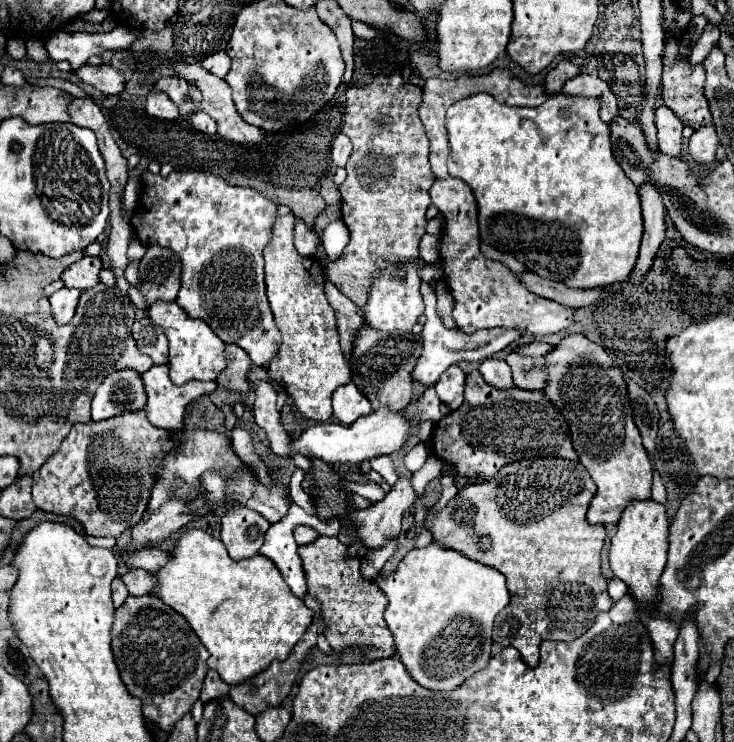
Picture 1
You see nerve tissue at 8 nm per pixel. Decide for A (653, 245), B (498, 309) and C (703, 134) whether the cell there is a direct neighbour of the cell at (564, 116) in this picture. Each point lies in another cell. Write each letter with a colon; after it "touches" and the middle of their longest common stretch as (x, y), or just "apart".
A: touches (642, 232)
B: touches (474, 199)
C: apart

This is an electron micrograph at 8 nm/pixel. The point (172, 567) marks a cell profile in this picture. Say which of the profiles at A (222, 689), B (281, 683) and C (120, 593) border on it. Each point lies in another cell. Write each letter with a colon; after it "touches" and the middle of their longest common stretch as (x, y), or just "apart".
A: touches (219, 677)
B: touches (275, 659)
C: apart

